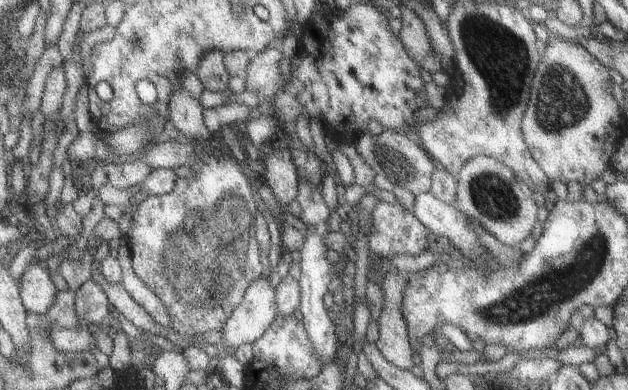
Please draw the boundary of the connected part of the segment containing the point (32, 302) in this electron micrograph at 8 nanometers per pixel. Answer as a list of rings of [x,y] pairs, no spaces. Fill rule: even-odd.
[[[31,260],[20,275],[18,295],[27,313],[43,314],[53,304],[57,291],[49,273]]]

